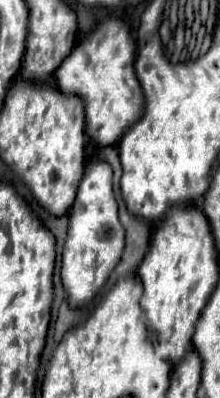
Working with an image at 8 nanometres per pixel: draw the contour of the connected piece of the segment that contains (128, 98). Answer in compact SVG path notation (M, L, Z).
M106 16L100 20L90 34L86 34L70 56L62 62L62 68L54 74L56 86L66 94L78 94L86 108L86 134L98 144L108 146L132 126L144 108L142 88L134 74L136 42L130 34L128 24L118 16Z

